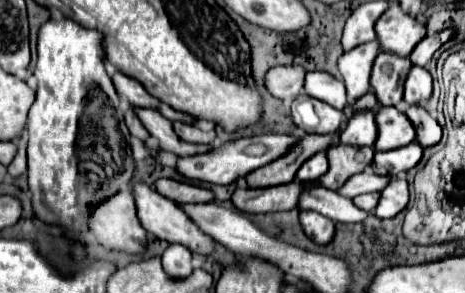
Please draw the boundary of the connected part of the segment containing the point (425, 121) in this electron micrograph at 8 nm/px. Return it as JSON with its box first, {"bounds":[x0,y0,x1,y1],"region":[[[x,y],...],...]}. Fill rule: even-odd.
{"bounds":[407,105,441,147],"region":[[[413,105],[407,109],[407,117],[411,119],[415,127],[415,141],[421,147],[431,147],[441,141],[441,127],[439,123],[419,105]]]}

